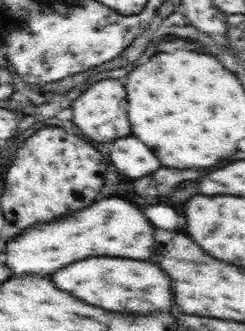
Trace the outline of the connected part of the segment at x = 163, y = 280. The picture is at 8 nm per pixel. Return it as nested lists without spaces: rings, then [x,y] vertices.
[[[109,257],[83,259],[57,271],[53,275],[53,283],[55,287],[61,287],[61,291],[67,291],[77,299],[103,307],[107,311],[149,315],[173,307],[171,279],[161,271],[159,265],[153,265],[149,261],[109,259]]]

